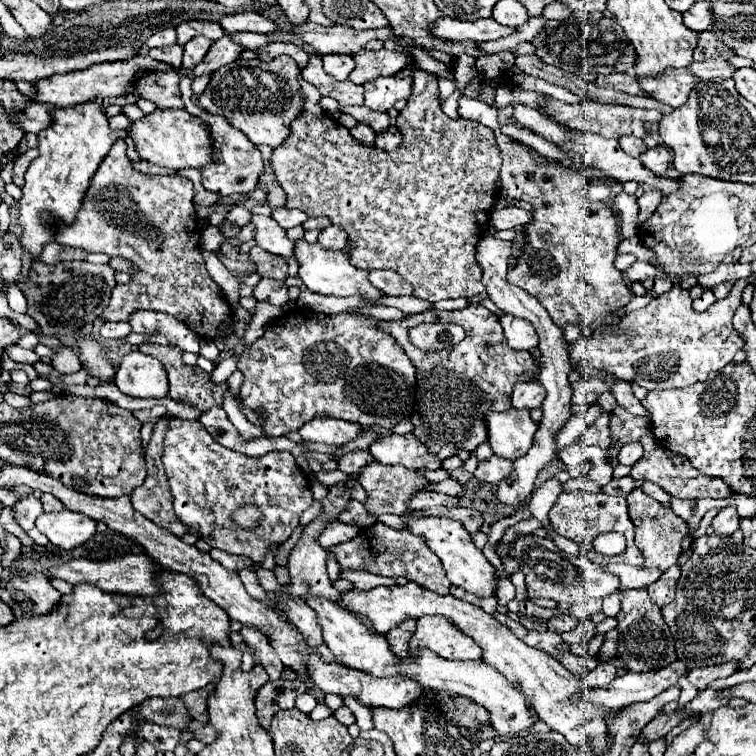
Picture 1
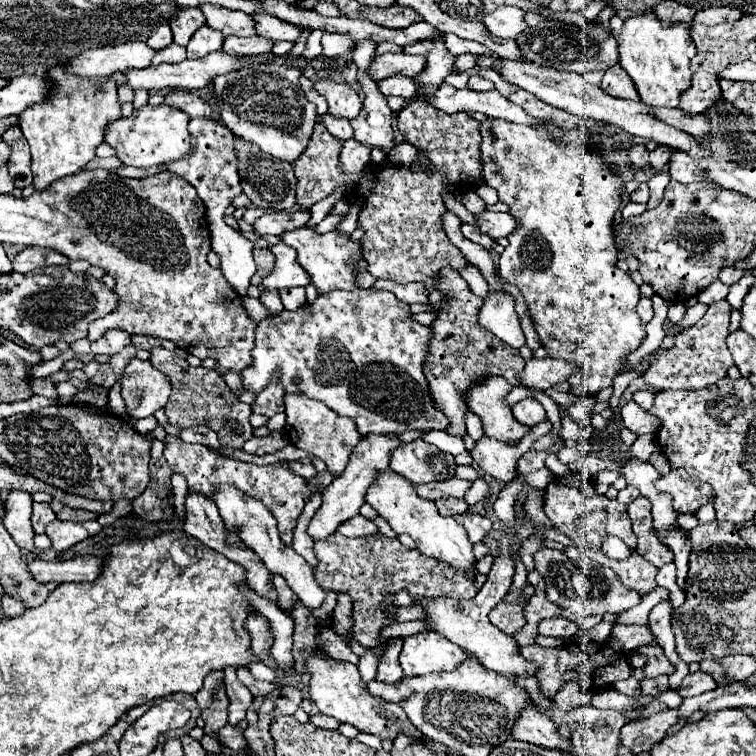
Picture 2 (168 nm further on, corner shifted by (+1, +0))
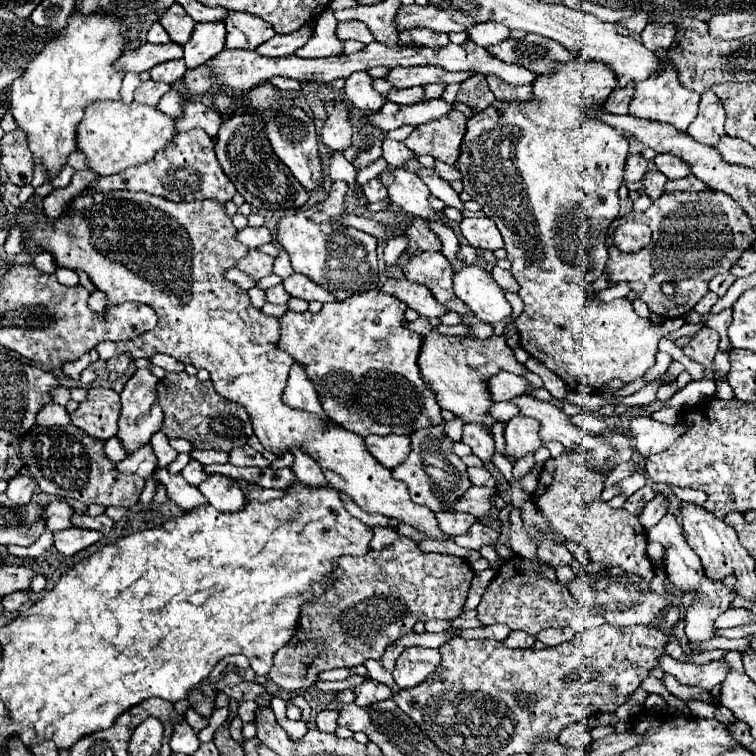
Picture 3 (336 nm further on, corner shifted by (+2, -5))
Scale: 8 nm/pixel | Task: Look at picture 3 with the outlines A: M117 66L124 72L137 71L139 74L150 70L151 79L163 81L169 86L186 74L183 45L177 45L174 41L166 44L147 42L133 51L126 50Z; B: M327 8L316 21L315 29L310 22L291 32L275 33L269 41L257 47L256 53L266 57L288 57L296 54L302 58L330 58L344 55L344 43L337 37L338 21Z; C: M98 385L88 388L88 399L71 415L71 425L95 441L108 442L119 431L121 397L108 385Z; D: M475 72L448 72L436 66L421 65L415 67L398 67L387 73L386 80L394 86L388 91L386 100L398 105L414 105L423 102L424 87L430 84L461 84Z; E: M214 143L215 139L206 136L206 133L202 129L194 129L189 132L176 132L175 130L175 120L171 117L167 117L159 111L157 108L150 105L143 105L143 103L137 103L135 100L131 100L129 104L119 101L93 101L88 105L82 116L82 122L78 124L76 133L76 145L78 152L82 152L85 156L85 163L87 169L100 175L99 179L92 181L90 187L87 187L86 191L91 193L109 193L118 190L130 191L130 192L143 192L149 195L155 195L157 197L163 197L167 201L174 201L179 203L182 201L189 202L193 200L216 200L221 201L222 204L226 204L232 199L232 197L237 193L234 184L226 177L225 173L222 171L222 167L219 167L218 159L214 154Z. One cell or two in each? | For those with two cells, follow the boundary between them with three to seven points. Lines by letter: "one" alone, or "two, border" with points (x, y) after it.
A: two, border (182, 58), (165, 60), (156, 64), (150, 70)
B: two, border (315, 29), (312, 38), (294, 53)
C: one
D: two, border (394, 87), (418, 85), (423, 88)
E: two, border (177, 132), (168, 144), (160, 148), (148, 160), (132, 164), (113, 174), (101, 176)

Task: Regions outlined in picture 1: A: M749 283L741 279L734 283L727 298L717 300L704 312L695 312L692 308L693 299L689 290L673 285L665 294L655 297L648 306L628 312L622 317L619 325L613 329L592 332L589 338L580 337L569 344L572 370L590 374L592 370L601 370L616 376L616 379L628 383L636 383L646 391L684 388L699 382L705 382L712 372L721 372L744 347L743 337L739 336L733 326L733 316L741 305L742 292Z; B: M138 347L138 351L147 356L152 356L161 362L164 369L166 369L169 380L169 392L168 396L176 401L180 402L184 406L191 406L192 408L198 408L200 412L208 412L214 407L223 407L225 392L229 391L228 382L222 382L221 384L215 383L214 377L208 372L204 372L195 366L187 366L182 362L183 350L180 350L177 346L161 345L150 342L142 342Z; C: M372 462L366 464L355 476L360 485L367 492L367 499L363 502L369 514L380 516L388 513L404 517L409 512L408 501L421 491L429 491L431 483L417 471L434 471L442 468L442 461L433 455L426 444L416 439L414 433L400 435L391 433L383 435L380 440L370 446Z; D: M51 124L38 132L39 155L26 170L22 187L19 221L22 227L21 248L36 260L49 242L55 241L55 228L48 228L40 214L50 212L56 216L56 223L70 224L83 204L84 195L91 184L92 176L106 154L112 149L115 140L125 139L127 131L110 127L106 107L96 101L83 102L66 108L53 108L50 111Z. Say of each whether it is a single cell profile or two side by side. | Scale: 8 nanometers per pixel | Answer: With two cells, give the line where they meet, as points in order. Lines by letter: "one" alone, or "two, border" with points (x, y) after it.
A: one
B: one
C: two, border (373, 460), (384, 464), (404, 465), (416, 471)
D: one

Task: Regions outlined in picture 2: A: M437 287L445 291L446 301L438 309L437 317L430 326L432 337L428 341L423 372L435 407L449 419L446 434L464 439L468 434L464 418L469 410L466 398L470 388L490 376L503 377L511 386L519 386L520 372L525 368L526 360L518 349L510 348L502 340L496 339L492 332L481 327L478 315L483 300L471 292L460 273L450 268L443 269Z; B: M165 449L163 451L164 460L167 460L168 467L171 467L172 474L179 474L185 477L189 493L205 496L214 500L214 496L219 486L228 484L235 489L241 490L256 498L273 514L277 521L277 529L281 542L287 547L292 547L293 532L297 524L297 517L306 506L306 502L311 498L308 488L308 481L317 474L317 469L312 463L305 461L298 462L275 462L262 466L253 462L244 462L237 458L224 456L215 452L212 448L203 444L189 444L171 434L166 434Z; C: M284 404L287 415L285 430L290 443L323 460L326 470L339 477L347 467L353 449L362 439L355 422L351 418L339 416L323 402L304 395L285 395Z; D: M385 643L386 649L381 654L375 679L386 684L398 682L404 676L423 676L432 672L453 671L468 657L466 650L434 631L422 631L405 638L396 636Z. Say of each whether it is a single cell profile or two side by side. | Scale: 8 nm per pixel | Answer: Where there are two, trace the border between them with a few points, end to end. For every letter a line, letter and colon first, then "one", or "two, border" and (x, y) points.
A: one
B: two, border (290, 463), (289, 467), (295, 473), (308, 480)
C: one
D: two, border (403, 638), (398, 661), (404, 675)

